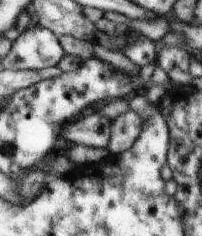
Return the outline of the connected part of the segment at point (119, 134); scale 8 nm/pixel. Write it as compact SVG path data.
M131 109L120 114L116 119L112 119L109 152L114 156L129 150L137 140L142 124L141 117Z

